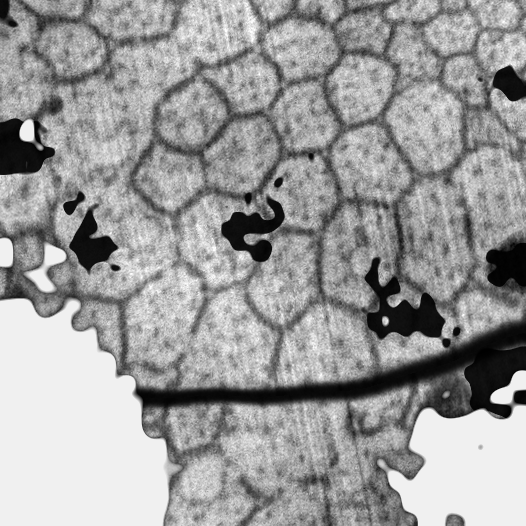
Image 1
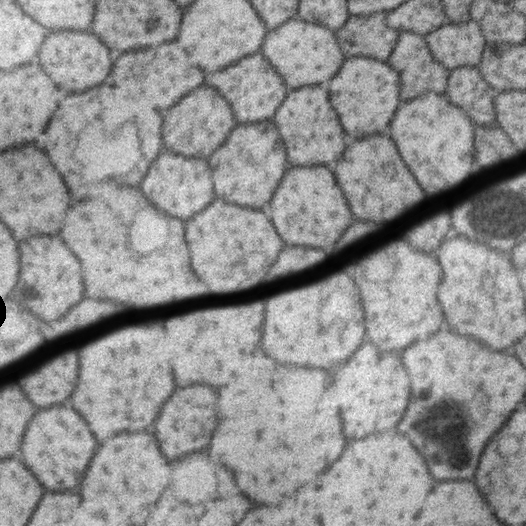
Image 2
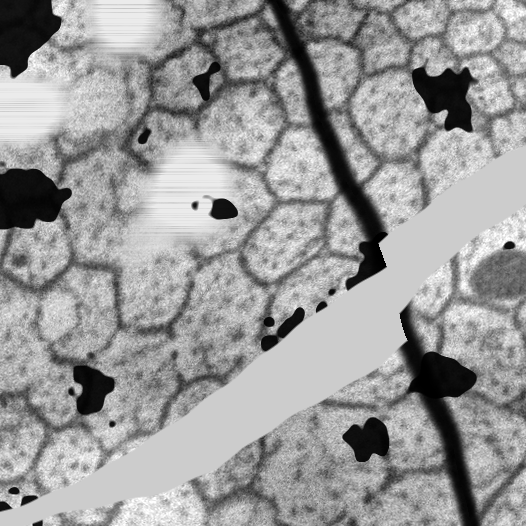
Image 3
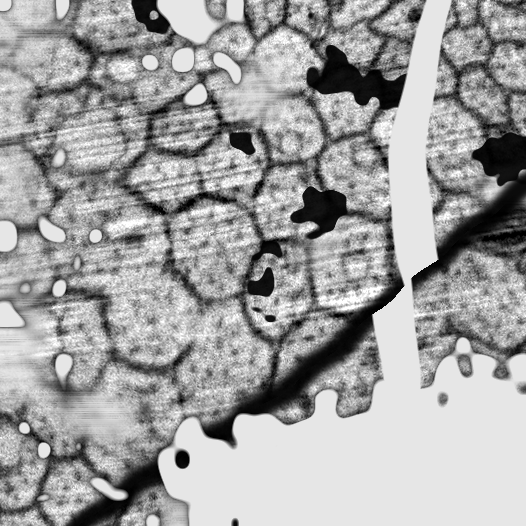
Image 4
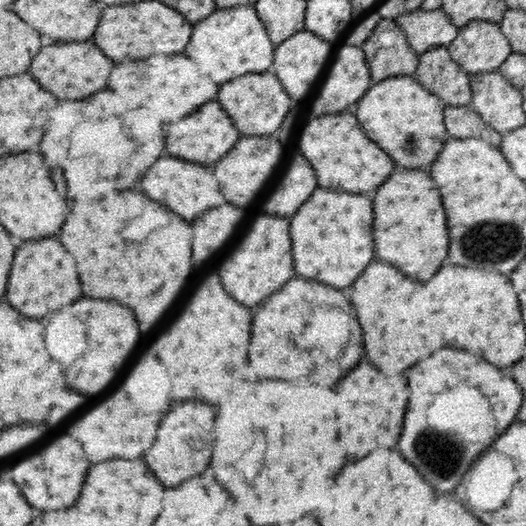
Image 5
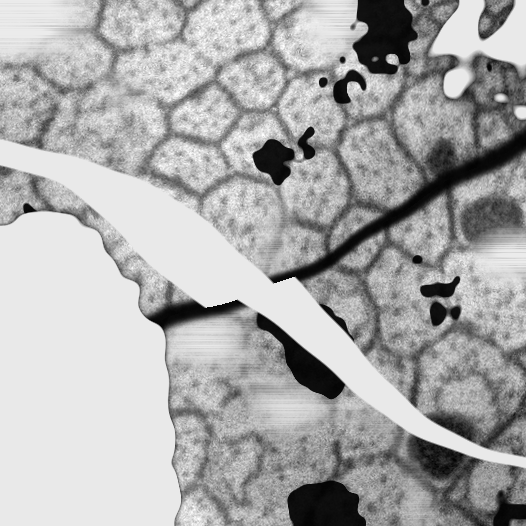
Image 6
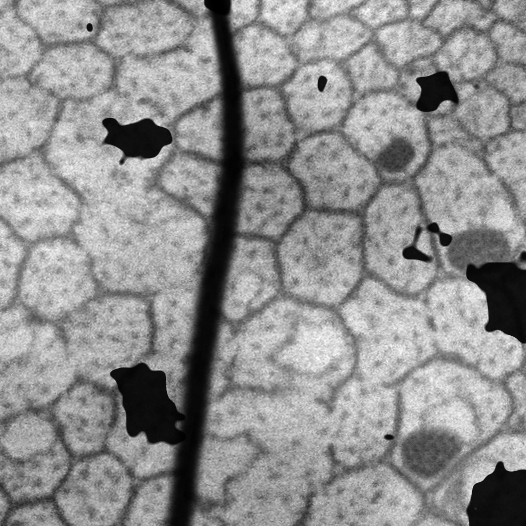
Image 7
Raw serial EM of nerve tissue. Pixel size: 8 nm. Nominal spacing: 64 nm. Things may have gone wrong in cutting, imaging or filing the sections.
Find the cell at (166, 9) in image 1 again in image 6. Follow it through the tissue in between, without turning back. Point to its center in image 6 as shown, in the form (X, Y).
(130, 22)

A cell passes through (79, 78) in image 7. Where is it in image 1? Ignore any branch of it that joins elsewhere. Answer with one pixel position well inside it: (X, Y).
(73, 49)

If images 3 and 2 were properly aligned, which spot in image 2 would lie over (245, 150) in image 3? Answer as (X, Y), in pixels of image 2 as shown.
(253, 194)

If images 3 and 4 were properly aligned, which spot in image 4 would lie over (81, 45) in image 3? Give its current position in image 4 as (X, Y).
(67, 85)

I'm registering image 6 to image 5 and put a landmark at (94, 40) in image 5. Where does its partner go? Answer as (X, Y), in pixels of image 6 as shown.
(97, 26)

